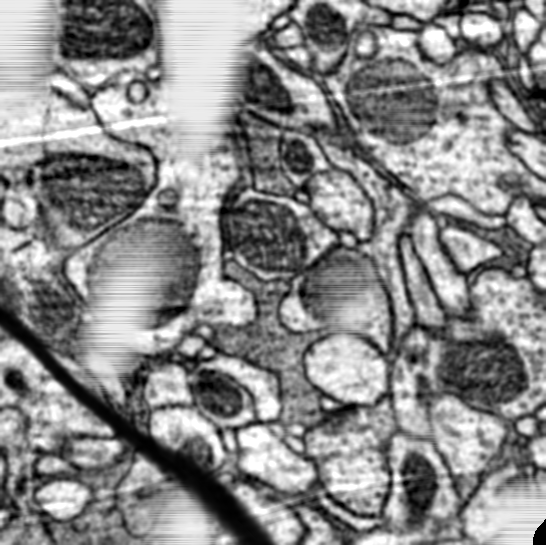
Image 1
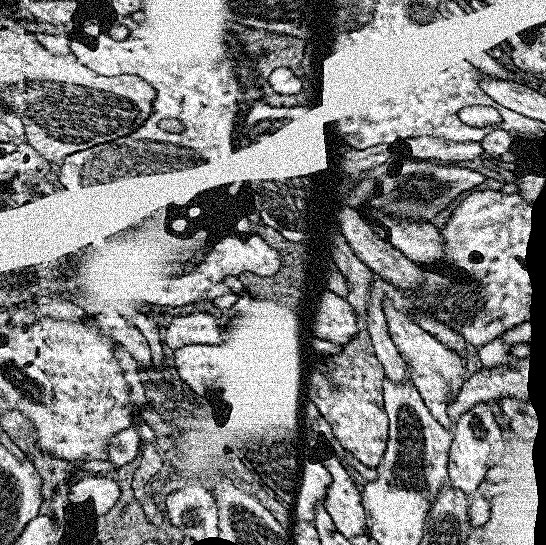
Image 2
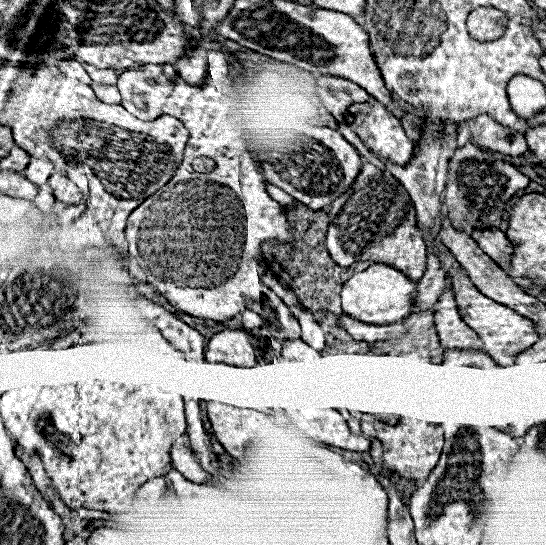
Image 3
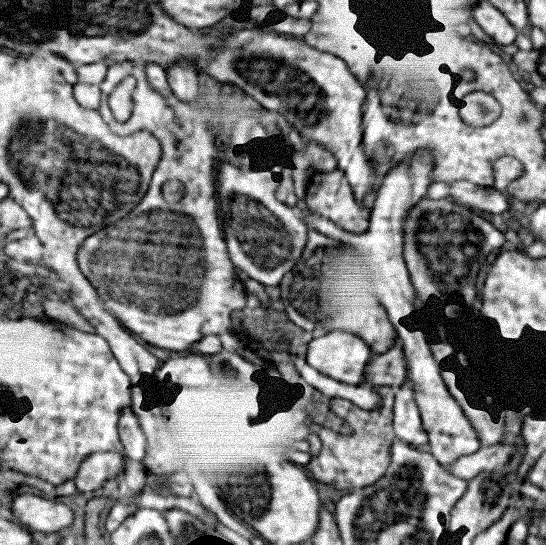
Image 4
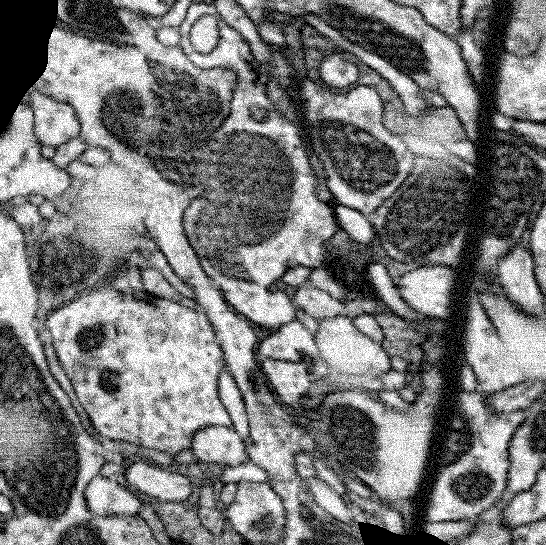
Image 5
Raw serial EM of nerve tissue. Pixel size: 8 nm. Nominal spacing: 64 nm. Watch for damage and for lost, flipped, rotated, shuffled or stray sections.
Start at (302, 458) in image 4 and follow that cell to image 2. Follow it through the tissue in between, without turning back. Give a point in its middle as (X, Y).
(345, 504)

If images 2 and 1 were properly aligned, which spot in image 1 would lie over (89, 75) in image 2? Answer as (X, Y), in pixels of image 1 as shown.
(104, 143)

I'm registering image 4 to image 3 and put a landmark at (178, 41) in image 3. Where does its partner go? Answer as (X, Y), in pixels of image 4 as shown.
(171, 38)

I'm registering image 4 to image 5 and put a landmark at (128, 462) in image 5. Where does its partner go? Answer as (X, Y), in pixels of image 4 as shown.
(15, 494)

